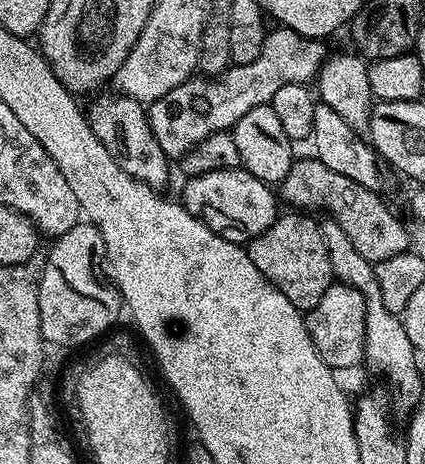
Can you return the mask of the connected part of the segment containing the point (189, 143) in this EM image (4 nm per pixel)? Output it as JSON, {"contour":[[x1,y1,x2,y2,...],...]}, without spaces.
{"contour":[[275,28,263,41,263,47,257,60,244,66,231,64,222,74,212,78,192,76,177,88,173,88,173,92,165,92,163,98,158,98,146,107,147,123,151,125,151,131,157,144,161,146,161,152,167,154,168,159,180,160,211,134,230,131,237,124,237,120,241,120,241,116,245,116,245,112,270,104,273,100,273,92,277,92,277,88,281,88,281,84,310,83,329,57,329,50,323,46,326,45,320,39,303,38,292,30]]}

